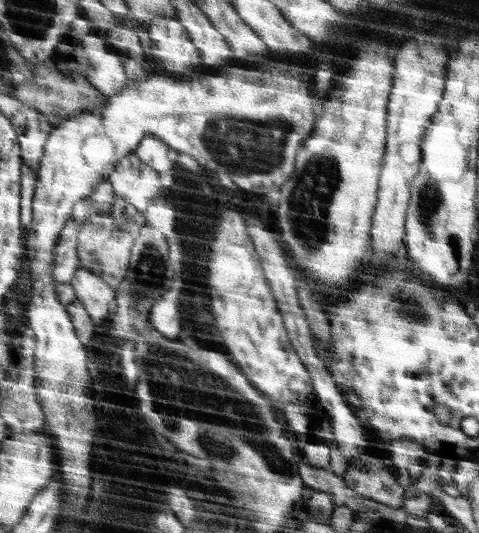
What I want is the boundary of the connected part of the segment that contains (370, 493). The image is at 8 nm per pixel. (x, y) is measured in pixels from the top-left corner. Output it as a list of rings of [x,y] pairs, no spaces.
[[[361,456],[359,460],[348,460],[346,472],[343,475],[343,480],[346,486],[350,490],[354,490],[356,494],[380,502],[380,504],[386,504],[390,508],[402,507],[403,494],[405,493],[405,487],[397,483],[397,477],[392,475],[390,469],[386,467],[385,463],[382,463],[380,457],[374,456]]]

